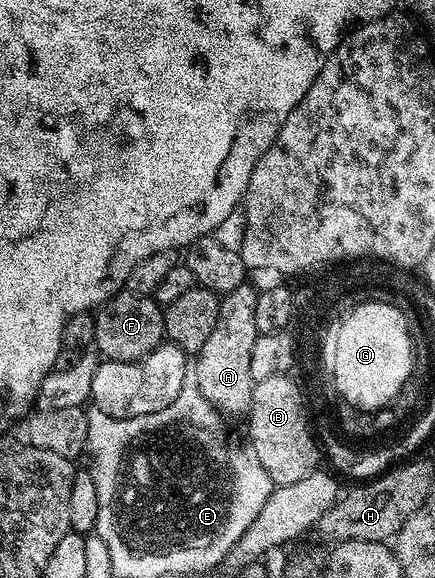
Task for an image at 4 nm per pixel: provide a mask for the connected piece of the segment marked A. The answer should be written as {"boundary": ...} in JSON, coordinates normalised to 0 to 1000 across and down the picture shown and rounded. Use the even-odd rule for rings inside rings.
{"boundary":[[[566,490],[540,497],[540,503],[508,514],[503,552],[494,559],[494,573],[476,585],[467,607],[451,612],[453,625],[453,678],[480,692],[483,701],[501,716],[520,715],[526,721],[561,723],[582,701],[584,656],[577,649],[577,607],[591,585],[586,559],[586,524],[593,502]]]}

